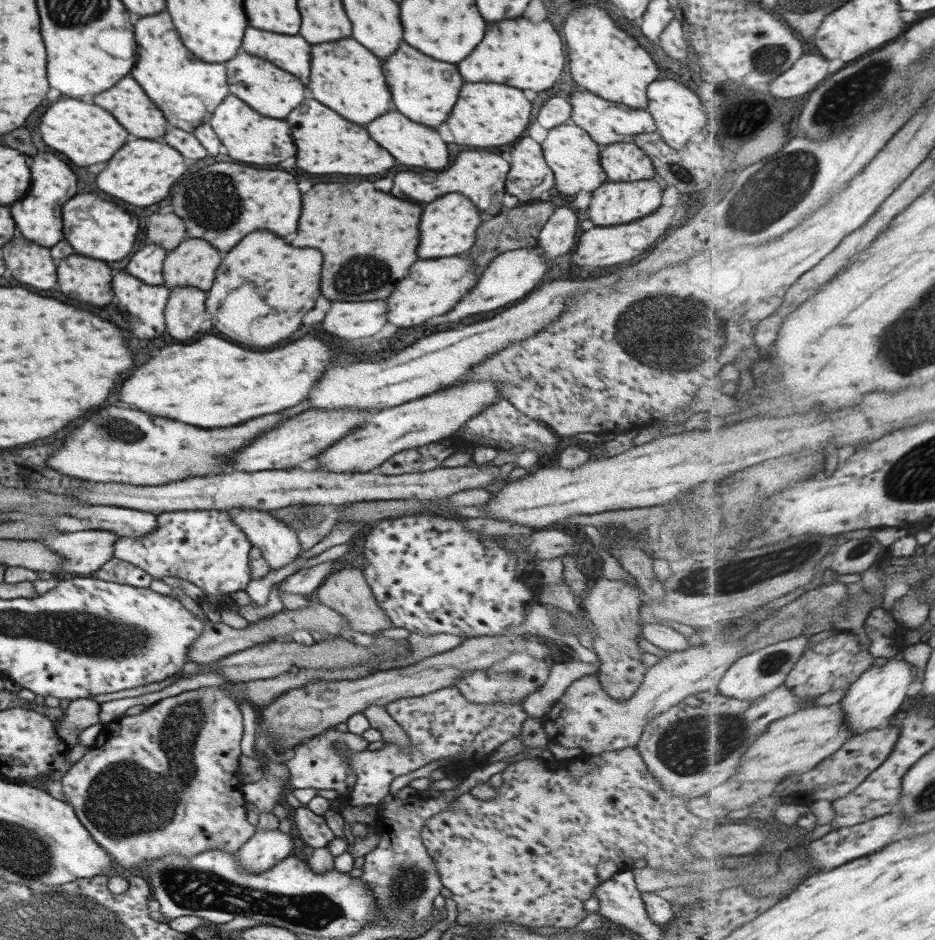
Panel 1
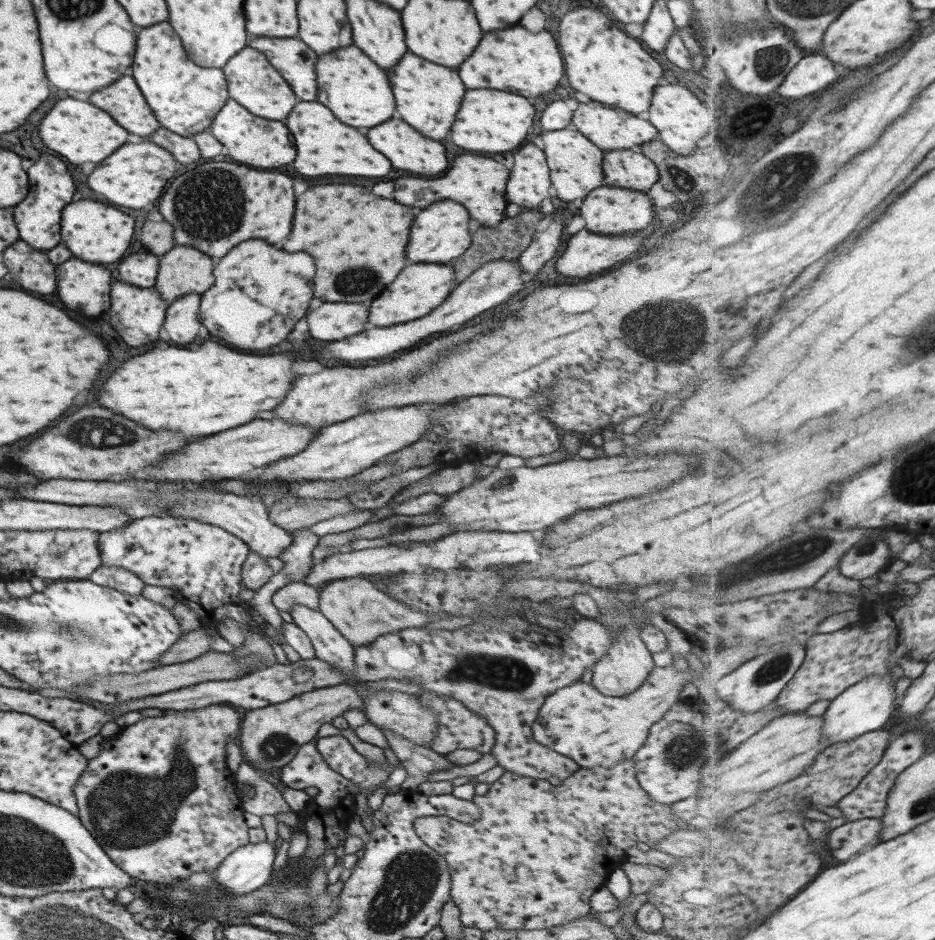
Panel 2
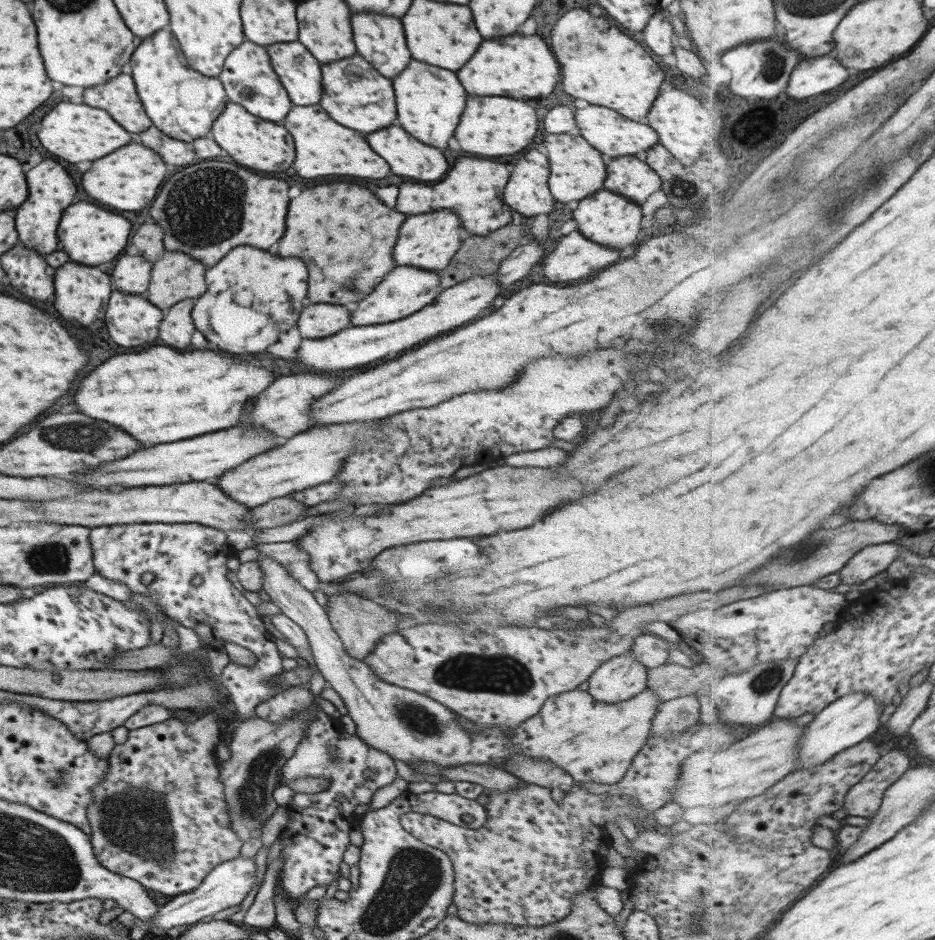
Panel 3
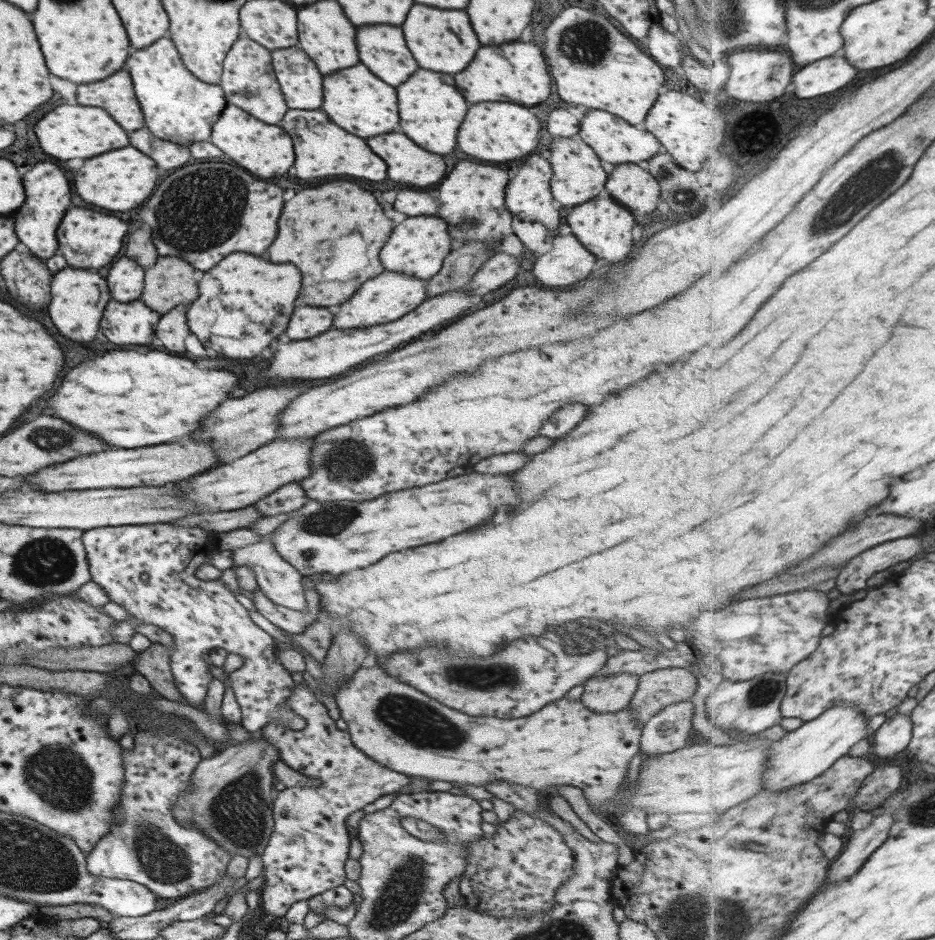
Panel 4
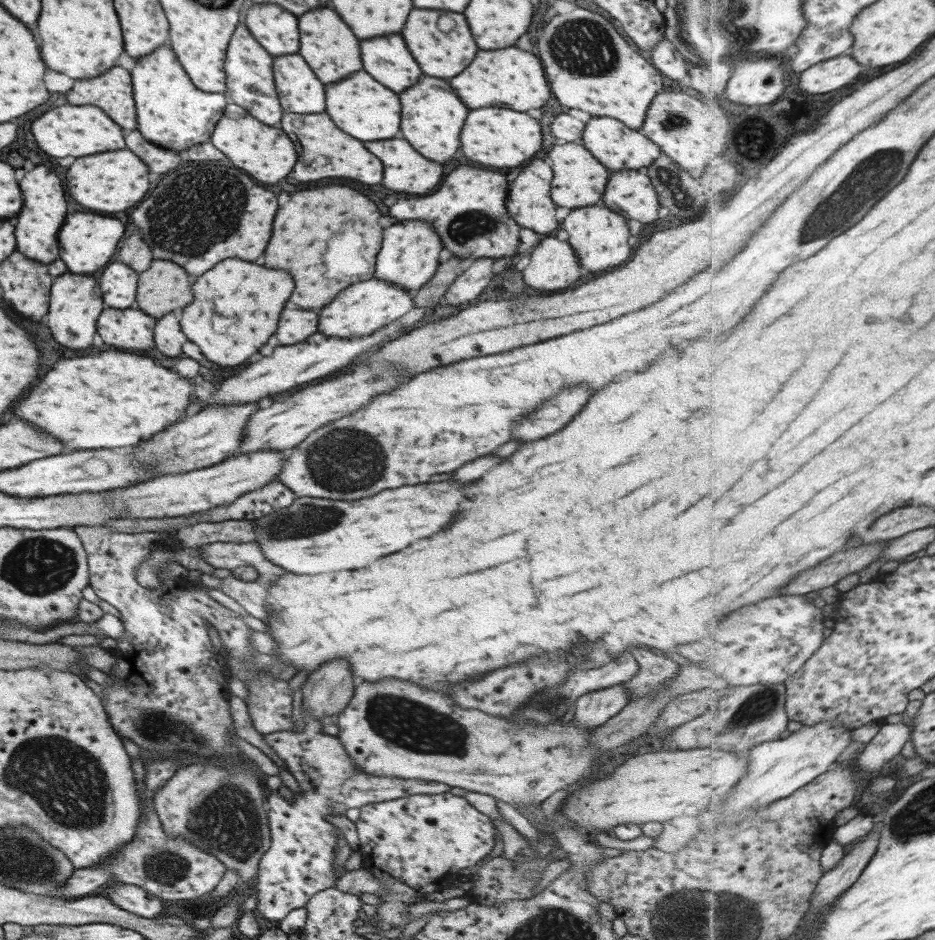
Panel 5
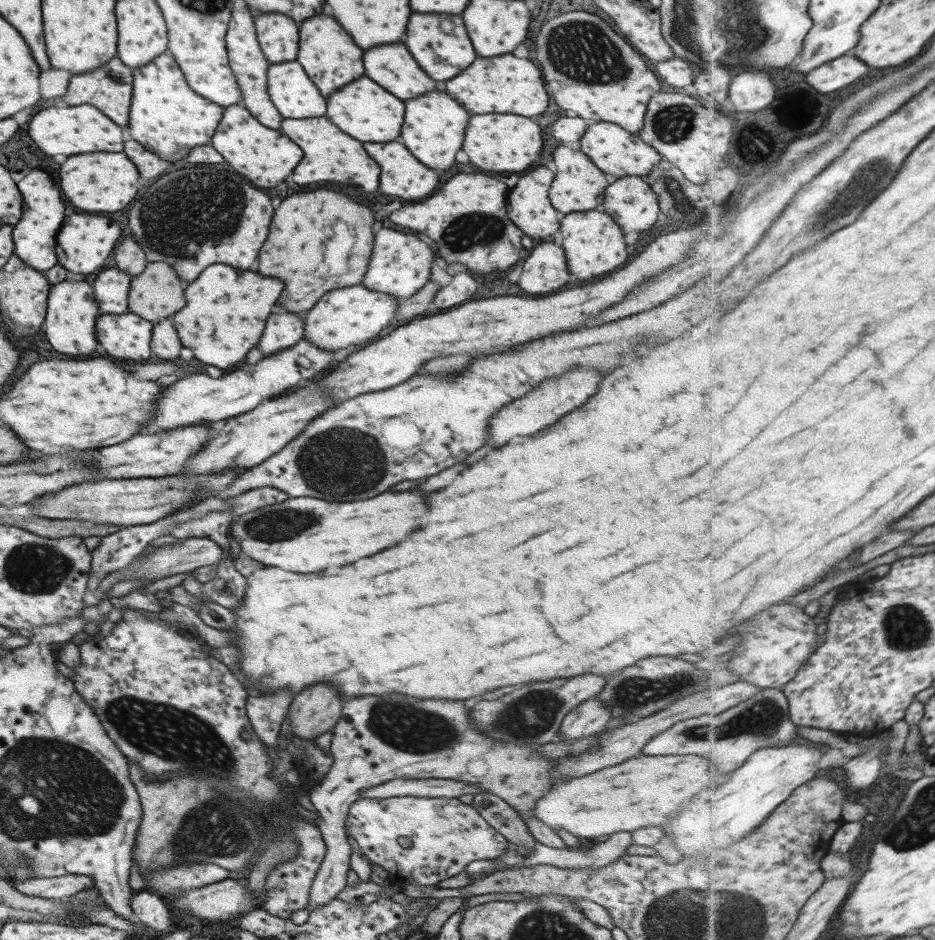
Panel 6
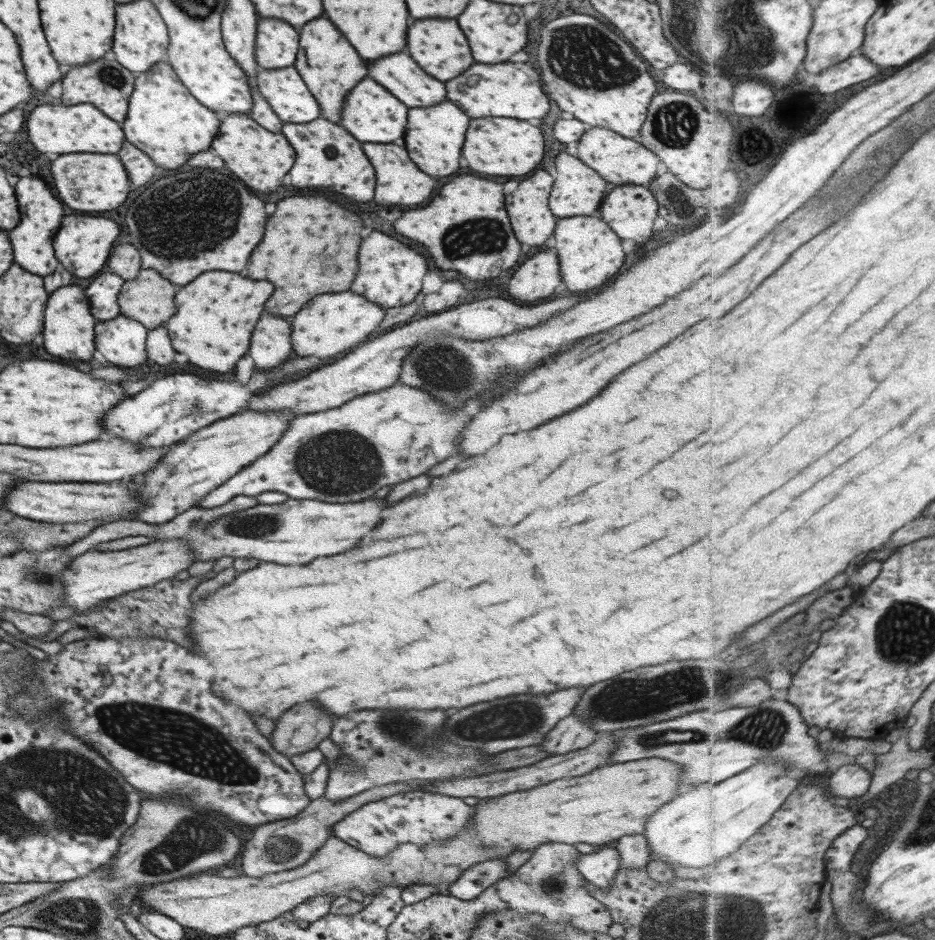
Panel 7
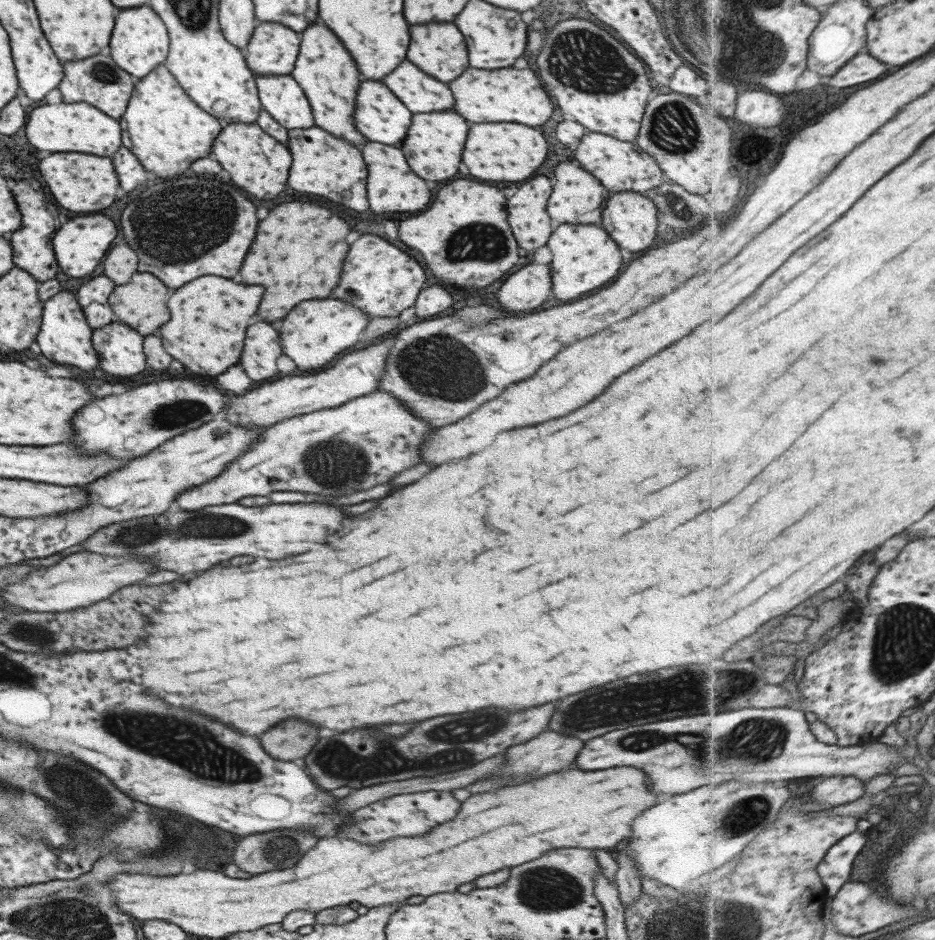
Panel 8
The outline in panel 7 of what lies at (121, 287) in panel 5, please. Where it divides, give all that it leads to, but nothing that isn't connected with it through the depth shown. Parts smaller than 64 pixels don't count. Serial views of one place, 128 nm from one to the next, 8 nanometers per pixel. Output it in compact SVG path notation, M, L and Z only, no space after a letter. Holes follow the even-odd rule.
M99 273L90 284L84 288L88 298L89 310L95 321L108 321L120 314L117 304L117 293L124 280L116 274Z

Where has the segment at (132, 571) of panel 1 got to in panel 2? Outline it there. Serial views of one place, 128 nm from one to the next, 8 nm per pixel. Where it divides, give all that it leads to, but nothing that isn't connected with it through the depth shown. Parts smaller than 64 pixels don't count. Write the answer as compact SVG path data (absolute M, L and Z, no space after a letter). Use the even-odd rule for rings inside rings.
M99 565L89 574L88 580L97 586L107 586L127 595L140 594L144 587L136 574L119 566Z

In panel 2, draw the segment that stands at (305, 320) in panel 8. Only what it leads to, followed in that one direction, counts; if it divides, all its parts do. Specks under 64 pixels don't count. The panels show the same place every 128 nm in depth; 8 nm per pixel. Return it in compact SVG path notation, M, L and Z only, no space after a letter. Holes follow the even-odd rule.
M409 264L397 274L397 278L373 302L369 303L369 324L393 326L393 324L403 324L403 322L421 318L429 314L433 308L437 308L447 298L453 286L455 286L455 280L453 280L451 266Z

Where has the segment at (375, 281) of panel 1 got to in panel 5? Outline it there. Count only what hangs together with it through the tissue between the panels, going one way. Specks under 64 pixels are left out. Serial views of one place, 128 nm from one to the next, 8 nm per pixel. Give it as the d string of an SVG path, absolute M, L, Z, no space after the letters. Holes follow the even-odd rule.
M325 186L315 190L295 192L289 202L285 202L275 218L271 240L263 252L263 262L267 268L283 268L291 274L295 282L295 290L289 298L299 308L321 308L331 298L335 298L343 288L353 282L369 280L373 276L375 256L381 246L381 226L377 224L379 212L371 200L361 196L359 192L345 186Z

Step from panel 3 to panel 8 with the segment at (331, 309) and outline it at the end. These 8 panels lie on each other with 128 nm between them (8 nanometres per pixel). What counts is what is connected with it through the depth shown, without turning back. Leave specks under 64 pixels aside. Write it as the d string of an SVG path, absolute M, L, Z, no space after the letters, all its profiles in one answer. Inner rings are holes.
M267 322L251 324L245 332L245 346L241 352L241 366L251 380L265 380L277 374L275 360L281 356L277 330Z

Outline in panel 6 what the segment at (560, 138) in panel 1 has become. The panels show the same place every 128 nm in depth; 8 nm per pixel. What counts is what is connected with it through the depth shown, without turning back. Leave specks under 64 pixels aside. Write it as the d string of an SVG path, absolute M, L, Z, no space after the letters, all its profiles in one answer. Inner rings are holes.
M559 146L553 150L551 160L555 166L555 178L549 188L549 200L557 212L564 215L569 212L585 212L601 204L605 187L608 185L605 181L605 173L593 166L593 162L585 158L583 152Z

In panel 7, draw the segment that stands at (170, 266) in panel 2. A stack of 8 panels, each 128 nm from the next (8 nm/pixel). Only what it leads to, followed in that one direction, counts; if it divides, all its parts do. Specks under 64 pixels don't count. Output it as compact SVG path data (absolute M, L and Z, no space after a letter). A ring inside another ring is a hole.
M139 269L135 278L121 285L116 301L121 315L136 320L150 331L175 314L175 290L156 270Z

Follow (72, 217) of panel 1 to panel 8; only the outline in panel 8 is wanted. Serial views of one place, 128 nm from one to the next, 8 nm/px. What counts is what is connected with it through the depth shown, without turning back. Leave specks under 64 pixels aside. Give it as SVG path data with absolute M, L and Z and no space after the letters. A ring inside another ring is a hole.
M79 216L79 218L71 218L65 224L59 226L59 230L53 236L53 254L55 260L59 264L59 268L71 278L81 278L81 276L89 276L96 268L98 268L101 258L111 246L111 240L115 238L117 228L115 224L105 218L105 216Z

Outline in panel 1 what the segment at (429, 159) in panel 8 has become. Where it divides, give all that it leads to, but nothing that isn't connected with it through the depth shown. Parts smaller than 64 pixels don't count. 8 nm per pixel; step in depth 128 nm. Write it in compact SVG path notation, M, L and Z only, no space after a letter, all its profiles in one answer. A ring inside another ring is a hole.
M403 40L399 44L399 50L395 50L395 54L391 54L391 58L387 58L381 64L381 68L383 68L383 76L391 92L391 102L395 104L395 110L407 116L409 120L429 128L435 128L439 122L447 118L451 106L457 100L459 86L463 84L453 64L427 58L419 54L415 48L407 46Z

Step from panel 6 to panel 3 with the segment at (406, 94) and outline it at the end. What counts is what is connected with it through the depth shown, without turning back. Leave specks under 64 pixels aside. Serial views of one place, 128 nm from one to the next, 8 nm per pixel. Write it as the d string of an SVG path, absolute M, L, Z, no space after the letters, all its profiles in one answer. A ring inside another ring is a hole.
M351 14L350 22L353 28L353 42L357 48L357 54L363 56L381 76L385 78L393 78L397 76L409 62L409 52L405 48L405 40L403 40L403 28L401 22L397 18L391 16L377 16L377 14Z

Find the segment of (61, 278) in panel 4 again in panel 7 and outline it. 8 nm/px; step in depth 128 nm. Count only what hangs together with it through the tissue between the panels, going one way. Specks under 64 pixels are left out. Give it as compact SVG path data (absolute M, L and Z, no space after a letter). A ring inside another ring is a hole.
M74 283L61 285L48 294L43 313L42 332L43 348L67 360L89 360L95 352L94 326L95 319L89 310L88 298L84 290Z

